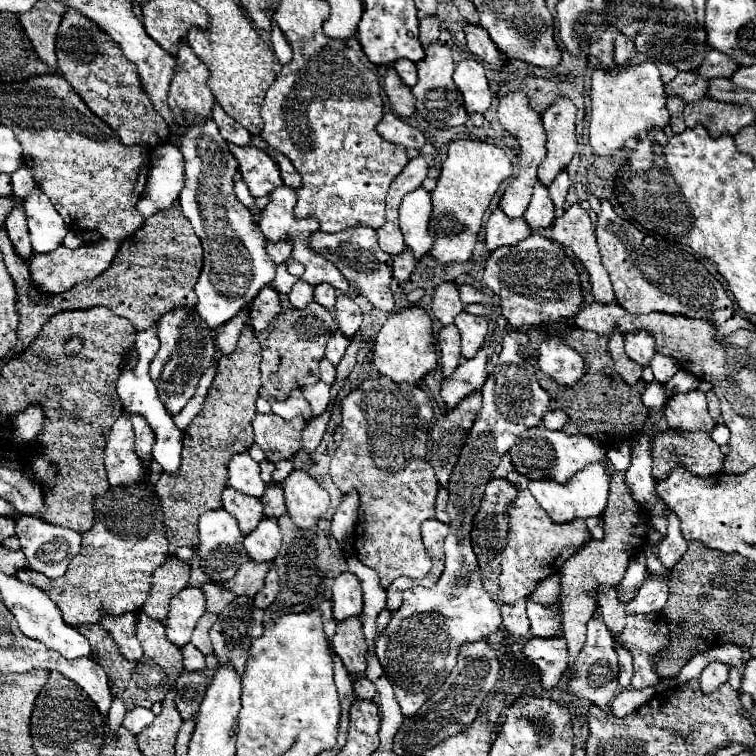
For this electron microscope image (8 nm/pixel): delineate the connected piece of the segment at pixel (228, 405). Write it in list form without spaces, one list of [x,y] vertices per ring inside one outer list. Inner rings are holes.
[[[247,324],[237,342],[237,350],[227,360],[219,360],[219,368],[203,408],[183,432],[181,468],[175,474],[163,472],[155,484],[155,492],[163,506],[169,554],[175,554],[179,546],[195,548],[199,544],[197,520],[203,512],[221,508],[221,492],[227,488],[227,462],[231,460],[231,454],[247,452],[253,444],[251,422],[257,414],[255,400],[259,398],[261,388],[259,364],[261,346],[253,328]]]

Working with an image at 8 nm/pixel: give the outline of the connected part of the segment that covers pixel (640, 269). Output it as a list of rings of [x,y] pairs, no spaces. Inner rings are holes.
[[[601,198],[595,236],[603,266],[613,282],[617,304],[627,312],[669,312],[689,318],[707,318],[715,322],[717,338],[725,338],[739,328],[755,328],[749,320],[739,316],[727,290],[701,260],[679,248],[677,252],[665,252],[659,240],[645,238],[641,230],[623,220],[607,198]]]

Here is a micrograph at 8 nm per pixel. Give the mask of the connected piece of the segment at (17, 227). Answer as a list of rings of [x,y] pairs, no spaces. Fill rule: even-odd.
[[[15,198],[13,208],[9,210],[9,216],[5,220],[5,228],[7,234],[15,246],[15,250],[23,256],[31,256],[33,248],[29,242],[29,230],[27,230],[27,218],[25,218],[25,210],[23,210],[23,202]]]

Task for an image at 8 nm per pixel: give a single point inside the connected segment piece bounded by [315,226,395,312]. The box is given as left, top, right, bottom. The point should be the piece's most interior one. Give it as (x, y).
(355, 252)

